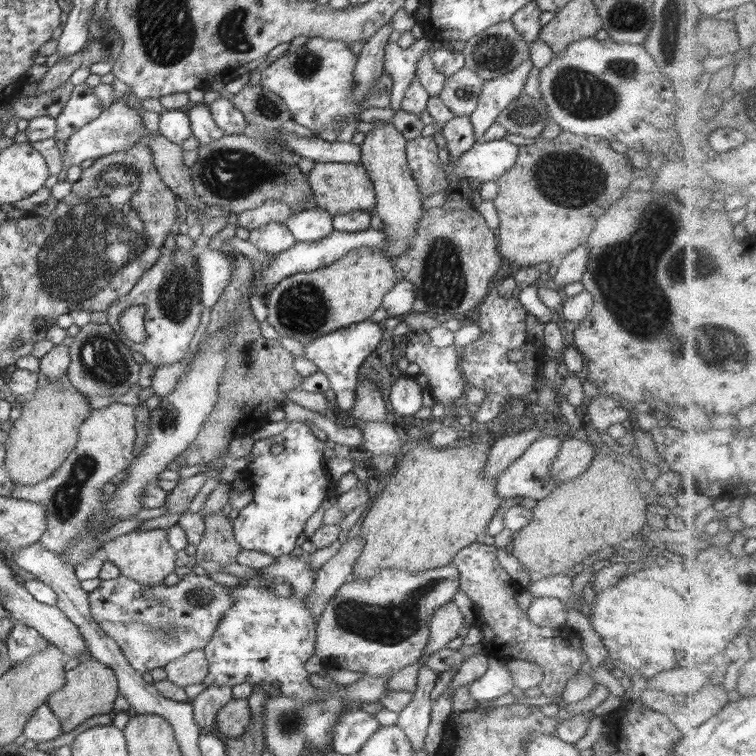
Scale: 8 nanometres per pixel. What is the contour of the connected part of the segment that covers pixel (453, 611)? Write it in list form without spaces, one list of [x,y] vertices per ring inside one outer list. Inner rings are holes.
[[[454,601],[438,608],[428,624],[430,638],[422,657],[425,663],[429,662],[432,654],[446,649],[446,643],[460,636],[459,631],[466,627],[464,616],[458,612]]]

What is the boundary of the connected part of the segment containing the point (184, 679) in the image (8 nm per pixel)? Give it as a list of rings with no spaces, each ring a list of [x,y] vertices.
[[[203,649],[192,650],[169,663],[164,670],[170,682],[186,688],[192,684],[204,683],[204,678],[208,676],[209,663]]]

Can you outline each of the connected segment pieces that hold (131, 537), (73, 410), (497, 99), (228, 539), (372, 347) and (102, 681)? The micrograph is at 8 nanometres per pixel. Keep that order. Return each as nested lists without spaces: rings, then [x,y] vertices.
[[[146,530],[130,532],[106,542],[101,548],[104,561],[112,562],[121,572],[131,580],[146,587],[164,585],[168,574],[176,570],[177,551],[167,542],[165,530]]]
[[[62,375],[58,380],[48,381],[42,387],[38,387],[30,397],[27,397],[27,401],[22,403],[21,410],[20,417],[7,426],[9,437],[4,446],[6,449],[5,473],[14,484],[36,485],[44,481],[46,477],[50,477],[70,456],[78,442],[79,428],[90,416],[92,408],[89,398],[74,389],[68,375]]]
[[[532,60],[522,62],[519,68],[484,82],[477,108],[469,116],[476,142],[482,143],[486,130],[496,123],[498,116],[524,91],[533,68]]]
[[[220,509],[214,513],[203,516],[205,530],[201,537],[201,543],[197,545],[195,560],[202,572],[218,572],[222,566],[233,564],[237,560],[237,555],[241,552],[239,545],[234,539],[232,520]]]
[[[367,319],[365,322],[352,324],[346,329],[340,328],[304,343],[303,357],[316,364],[318,372],[326,374],[326,378],[331,382],[332,392],[336,394],[337,406],[346,413],[354,407],[356,401],[356,385],[358,385],[356,380],[360,366],[372,352],[376,351],[386,335],[382,323],[378,324]]]
[[[88,659],[66,672],[66,684],[53,692],[46,700],[52,712],[62,723],[62,734],[69,733],[87,718],[95,714],[108,714],[114,710],[114,701],[118,698],[118,679],[114,670],[101,664],[98,660]]]

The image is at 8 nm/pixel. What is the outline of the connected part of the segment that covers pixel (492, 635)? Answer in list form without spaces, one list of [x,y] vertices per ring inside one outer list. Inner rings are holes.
[[[479,540],[454,556],[451,566],[460,572],[459,592],[468,595],[473,603],[475,624],[484,634],[481,643],[485,654],[504,662],[513,658],[540,666],[543,681],[538,687],[542,694],[556,698],[558,703],[566,683],[588,662],[588,656],[582,649],[582,638],[567,627],[542,627],[528,619],[527,610],[520,608],[516,601],[520,588],[500,566],[496,550],[494,545],[489,546]]]

